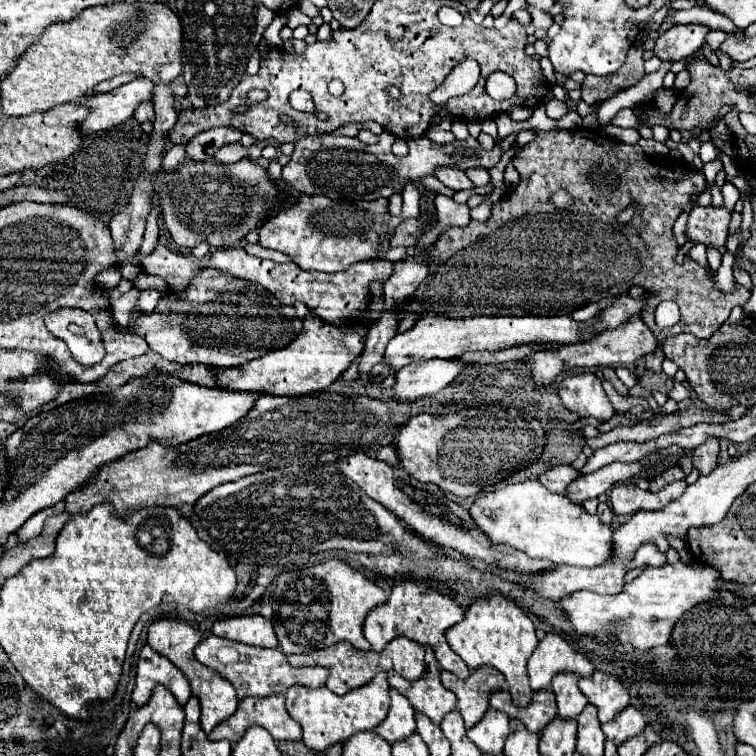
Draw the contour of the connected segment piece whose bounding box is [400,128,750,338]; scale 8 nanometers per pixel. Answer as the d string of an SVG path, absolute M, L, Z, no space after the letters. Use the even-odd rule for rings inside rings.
M560 128L548 130L548 132L534 130L534 140L528 142L528 144L514 156L514 166L516 166L516 170L518 170L518 174L520 174L520 184L514 188L512 198L504 198L504 200L500 200L500 202L492 208L492 216L490 216L486 222L474 222L474 220L472 220L468 226L462 226L462 228L460 228L460 226L454 226L454 228L448 228L446 232L440 234L440 238L438 238L436 244L432 246L432 252L428 252L428 254L430 254L430 274L428 274L426 280L422 282L418 294L414 296L414 304L408 304L408 306L400 308L400 318L404 318L404 314L408 314L408 312L418 312L420 316L426 316L426 314L446 314L448 318L472 318L472 316L488 316L488 314L490 314L490 316L498 316L498 314L506 314L506 316L522 316L522 314L562 316L562 314L568 314L568 316L570 316L572 312L576 312L578 308L582 308L582 306L586 306L586 304L600 302L602 298L608 298L608 296L626 294L632 284L640 284L646 292L650 292L650 298L648 298L648 302L646 302L646 308L642 310L642 320L644 320L646 326L654 332L656 338L666 338L666 336L680 334L680 332L690 332L690 334L700 336L700 338L710 338L710 336L724 324L724 320L728 318L728 314L730 314L730 310L732 310L734 306L744 306L744 304L748 302L750 290L744 288L744 286L740 286L738 282L736 282L736 286L734 286L734 292L728 292L728 294L726 294L726 292L720 292L720 290L716 288L716 272L712 272L710 266L700 266L700 264L698 264L696 260L692 260L688 254L684 256L684 262L682 262L682 264L678 264L678 262L674 260L676 254L678 254L678 250L680 250L680 246L676 244L676 238L674 238L674 234L672 234L672 226L674 226L676 218L682 214L684 206L692 202L692 196L696 196L696 194L700 194L700 192L706 190L706 178L704 178L704 174L702 174L700 170L692 170L688 164L686 164L686 170L684 170L684 166L682 166L680 162L674 164L674 160L662 160L662 164L658 164L658 162L654 162L652 158L648 158L638 144L636 144L636 146L622 144L622 142L618 142L618 140L608 138L608 136L606 136L604 132L600 132L600 130L584 130L584 134L582 134L582 132L576 132L576 130L560 130ZM596 164L600 164L600 166L606 168L606 170L610 170L610 168L616 166L616 174L618 174L618 178L620 178L620 184L618 184L616 190L608 188L608 186L594 186L592 182L590 182L590 188L588 188L588 172L590 172L590 166L596 166ZM562 188L568 190L568 192L574 196L574 204L568 206L568 208L556 208L556 206L550 204L550 194L554 194L556 190L562 190ZM632 200L638 204L638 210L636 210L634 218L632 218L626 226L620 226L618 220L616 220L616 214L618 214L622 208L626 208L628 202L632 202ZM662 300L674 300L674 302L680 306L682 318L680 318L680 322L678 322L674 328L658 328L656 322L654 322L654 310L656 310L656 306L658 306Z

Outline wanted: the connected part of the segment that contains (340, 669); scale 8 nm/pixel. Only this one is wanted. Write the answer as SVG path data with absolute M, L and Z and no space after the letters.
M394 638L382 652L372 652L372 650L358 652L348 642L340 642L340 644L334 644L326 650L316 650L310 654L292 654L292 656L288 656L288 662L294 668L300 668L300 666L328 668L330 676L326 680L326 688L330 688L338 696L344 696L350 690L368 684L378 672L394 670L400 676L404 676L406 680L418 680L418 676L422 676L422 672L424 672L424 648L420 644L414 644L412 640L406 640L406 638Z

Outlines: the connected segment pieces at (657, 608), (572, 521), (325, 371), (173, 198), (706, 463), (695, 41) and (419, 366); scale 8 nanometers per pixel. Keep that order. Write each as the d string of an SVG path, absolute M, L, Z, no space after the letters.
M682 562L664 564L664 568L646 568L616 596L600 596L594 592L580 590L558 600L556 606L566 614L578 636L590 636L606 646L618 642L632 644L638 650L648 650L668 644L670 630L676 624L676 620L680 620L680 616L698 602L714 598L716 590L722 590L722 586L716 584L718 578L720 576L712 566L686 566Z
M526 480L518 484L508 484L500 490L486 492L480 498L476 498L468 508L474 524L490 538L490 544L506 544L512 546L530 558L536 560L550 560L552 564L574 564L574 566L600 566L610 558L610 546L612 546L612 528L608 524L602 524L598 516L586 514L586 510L574 502L570 502L562 494L548 492L540 482Z
M308 314L304 318L304 328L302 334L292 340L286 348L274 350L258 360L242 364L242 368L218 368L214 366L214 376L218 376L218 384L228 390L248 390L248 392L264 392L264 394L274 394L274 396L302 396L302 394L312 394L318 390L328 388L354 360L360 356L364 350L364 338L366 338L368 328L336 328L326 324L314 314Z
M246 158L230 166L188 160L172 174L158 172L154 176L154 192L166 228L182 248L194 248L202 240L208 240L214 248L238 246L238 240L244 238L242 226L248 212L256 212L254 226L260 226L266 212L280 202L274 182L266 178L266 170Z
M710 438L704 444L700 444L698 448L692 450L692 466L700 472L700 474L710 474L716 466L718 466L718 452L720 452L720 440L718 438Z
M674 24L656 40L654 54L666 62L680 62L696 54L710 30L702 24Z
M424 360L414 362L396 372L396 384L392 386L396 400L416 402L424 396L436 396L448 384L452 384L464 370L464 364L456 360Z

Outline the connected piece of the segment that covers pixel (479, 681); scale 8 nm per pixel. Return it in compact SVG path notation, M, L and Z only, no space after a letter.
M482 666L474 670L472 676L466 680L458 680L454 674L442 672L442 684L444 688L456 694L456 708L462 714L466 728L472 728L482 720L482 716L490 708L490 694L494 690L502 690L506 686L506 680L496 668Z

